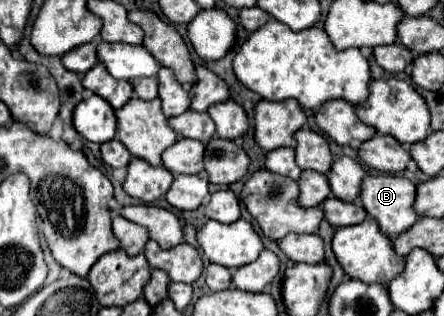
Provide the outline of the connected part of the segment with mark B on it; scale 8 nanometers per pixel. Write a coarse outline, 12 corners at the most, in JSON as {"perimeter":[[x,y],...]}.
{"perimeter":[[365,176],[367,216],[387,238],[415,224],[415,184],[401,176]]}

